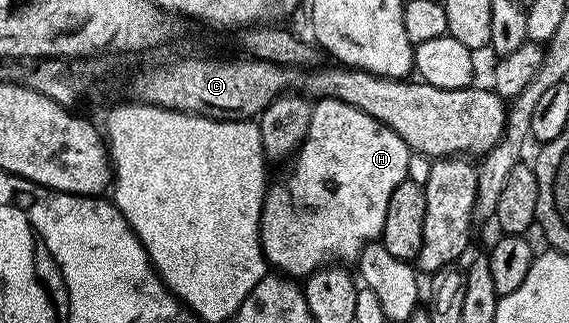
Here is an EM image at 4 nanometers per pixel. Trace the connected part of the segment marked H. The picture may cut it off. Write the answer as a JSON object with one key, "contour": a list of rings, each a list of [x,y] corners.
{"contour":[[[318,99],[311,108],[307,135],[294,155],[295,167],[291,170],[291,179],[287,182],[287,190],[282,190],[279,186],[275,186],[271,190],[270,187],[263,196],[263,211],[259,217],[259,243],[263,249],[263,257],[267,259],[268,267],[292,280],[303,280],[314,270],[320,270],[322,266],[354,263],[358,259],[359,253],[367,247],[367,243],[376,241],[382,235],[385,212],[389,208],[389,196],[393,196],[393,188],[397,188],[397,184],[408,181],[407,169],[412,153],[413,151],[405,144],[405,140],[401,140],[401,136],[397,136],[397,132],[393,132],[393,128],[381,124],[381,120],[373,120],[373,116],[361,112],[361,108],[353,108],[353,104],[345,104],[341,100]]]}

